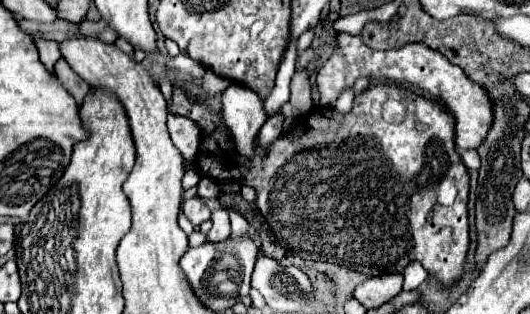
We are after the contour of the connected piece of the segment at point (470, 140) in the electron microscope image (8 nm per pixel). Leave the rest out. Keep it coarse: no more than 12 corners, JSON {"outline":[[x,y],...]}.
{"outline":[[339,33],[317,71],[319,107],[359,77],[409,83],[453,113],[457,147],[477,149],[489,97],[423,43],[377,51]]}

